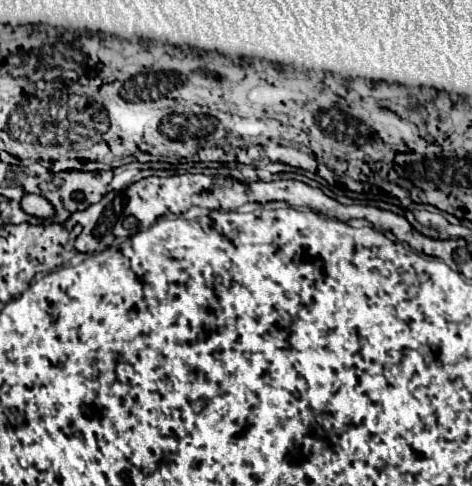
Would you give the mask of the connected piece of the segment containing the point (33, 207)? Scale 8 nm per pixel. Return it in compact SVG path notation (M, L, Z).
M32 193L24 195L22 201L20 201L20 207L22 207L24 213L40 217L40 219L46 219L46 217L54 215L54 207L42 195L32 195Z

